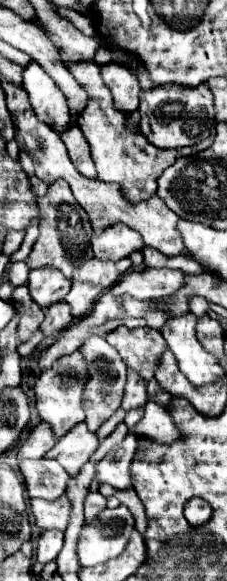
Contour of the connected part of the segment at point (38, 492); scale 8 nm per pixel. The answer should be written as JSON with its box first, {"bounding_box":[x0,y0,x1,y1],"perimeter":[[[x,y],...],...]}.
{"bounding_box":[18,460,70,500],"perimeter":[[[20,460],[18,468],[24,476],[24,484],[30,498],[54,500],[66,492],[70,476],[54,460]]]}

